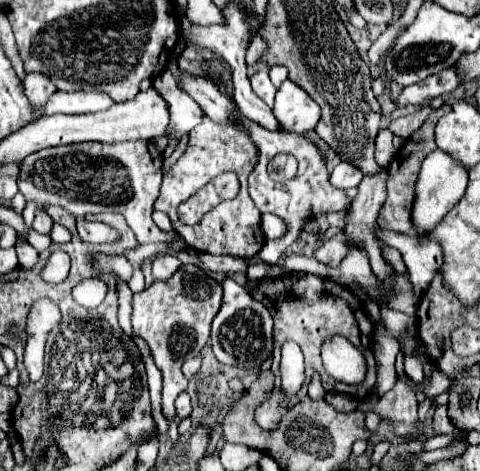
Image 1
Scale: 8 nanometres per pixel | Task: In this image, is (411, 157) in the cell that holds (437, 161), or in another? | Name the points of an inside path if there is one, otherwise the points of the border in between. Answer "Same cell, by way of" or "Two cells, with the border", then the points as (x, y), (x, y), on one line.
Two cells, with the border (414, 234), (414, 227), (411, 223), (414, 188), (423, 159), (438, 148)

